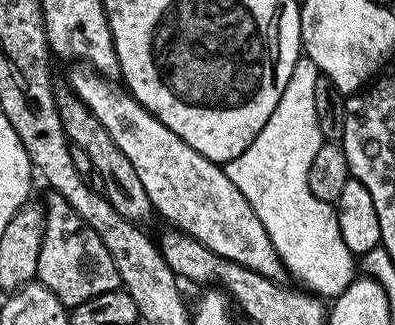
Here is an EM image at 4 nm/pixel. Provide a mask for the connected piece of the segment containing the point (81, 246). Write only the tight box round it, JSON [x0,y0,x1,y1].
[36,193,121,308]

